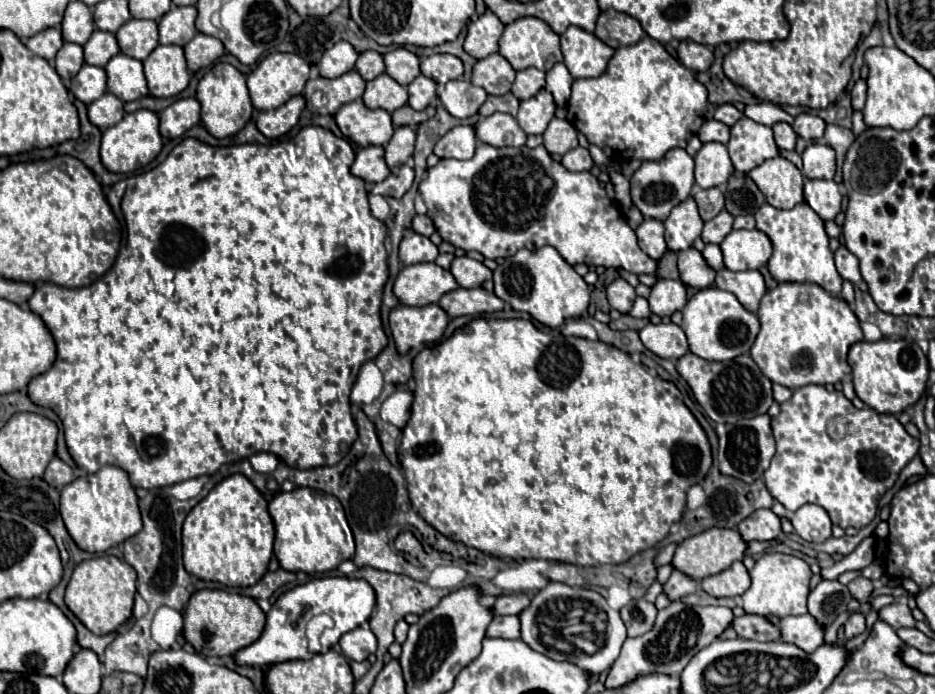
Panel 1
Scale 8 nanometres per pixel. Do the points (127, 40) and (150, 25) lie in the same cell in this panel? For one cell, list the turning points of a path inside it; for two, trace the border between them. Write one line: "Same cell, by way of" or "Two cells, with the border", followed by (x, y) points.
Same cell, by way of (123, 31)

